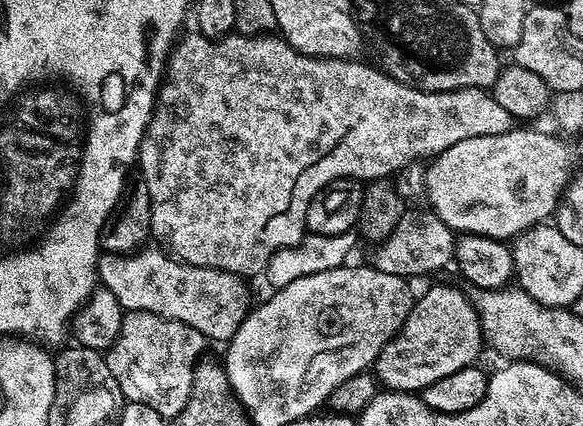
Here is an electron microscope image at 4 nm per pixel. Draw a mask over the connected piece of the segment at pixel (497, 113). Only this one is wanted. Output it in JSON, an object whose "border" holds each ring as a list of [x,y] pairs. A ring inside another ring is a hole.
{"border":[[[190,31],[190,36],[182,35],[173,45],[167,61],[167,71],[157,93],[157,107],[153,110],[153,121],[145,131],[145,137],[139,149],[140,179],[147,186],[151,198],[151,218],[153,232],[161,235],[169,245],[168,251],[182,264],[200,268],[218,268],[224,272],[233,272],[236,276],[250,278],[264,273],[269,259],[284,248],[294,248],[305,235],[307,206],[322,190],[335,180],[356,180],[358,182],[381,182],[401,169],[408,168],[414,162],[432,158],[437,153],[463,142],[463,138],[483,138],[507,134],[513,131],[515,119],[503,110],[492,95],[483,88],[464,88],[450,92],[424,92],[410,84],[400,84],[380,67],[372,68],[369,64],[360,64],[361,60],[321,59],[307,57],[297,52],[284,39],[276,35],[240,36],[230,34],[219,40],[208,40],[200,32]]]}

